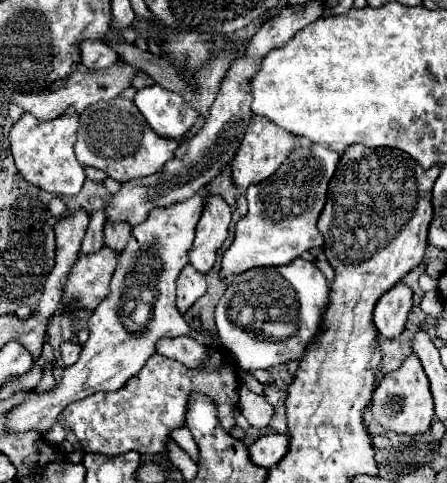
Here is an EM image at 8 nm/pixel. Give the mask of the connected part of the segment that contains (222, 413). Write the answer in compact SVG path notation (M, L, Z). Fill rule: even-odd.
M220 346L208 348L210 360L200 368L186 368L178 360L154 354L144 368L116 392L98 392L96 396L72 402L64 408L62 418L76 434L82 452L98 452L104 456L120 456L130 450L138 454L166 454L170 432L184 426L186 404L192 392L206 394L218 408L218 420L226 432L236 426L234 410L238 410L238 366L232 354Z

